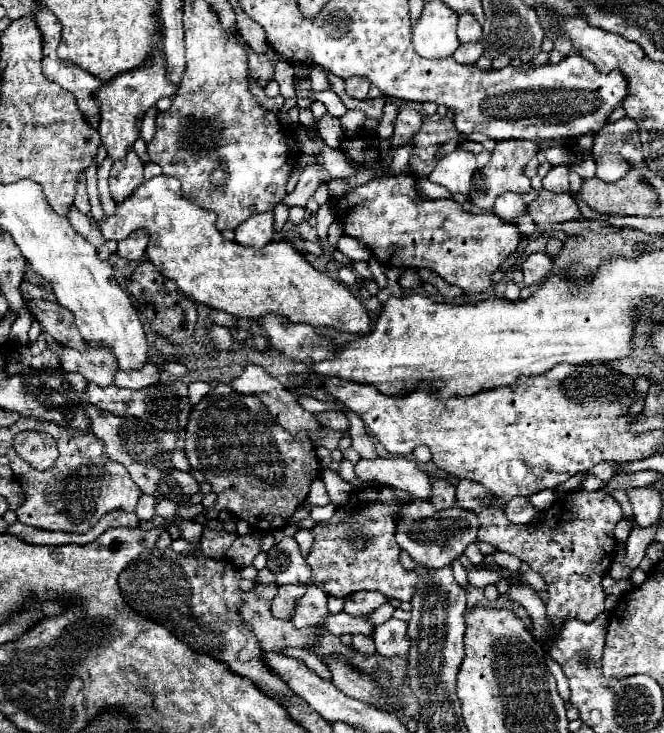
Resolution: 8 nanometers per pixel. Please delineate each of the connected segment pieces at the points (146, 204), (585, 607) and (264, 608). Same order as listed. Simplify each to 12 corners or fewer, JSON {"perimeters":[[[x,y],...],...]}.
{"perimeters":[[[145,181],[95,222],[235,318],[367,334],[369,316],[289,240],[229,242],[215,214]],[[459,480],[479,540],[545,580],[553,632],[605,612],[621,504],[565,492],[531,524]],[[277,584],[243,594],[243,620],[265,652],[317,646],[321,628],[271,614]]]}

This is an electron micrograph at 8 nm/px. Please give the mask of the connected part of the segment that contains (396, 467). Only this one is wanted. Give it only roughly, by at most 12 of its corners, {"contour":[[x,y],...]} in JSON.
{"contour":[[403,456],[361,458],[365,486],[395,486],[425,500],[429,476]]}

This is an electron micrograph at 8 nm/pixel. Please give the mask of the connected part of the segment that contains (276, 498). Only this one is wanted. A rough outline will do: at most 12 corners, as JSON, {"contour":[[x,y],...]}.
{"contour":[[227,384],[193,406],[189,464],[259,532],[321,476],[315,446]]}

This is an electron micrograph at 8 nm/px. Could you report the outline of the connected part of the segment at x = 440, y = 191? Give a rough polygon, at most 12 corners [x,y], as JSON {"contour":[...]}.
{"contour":[[425,176],[417,178],[419,196],[425,200],[451,198],[443,186]]}

